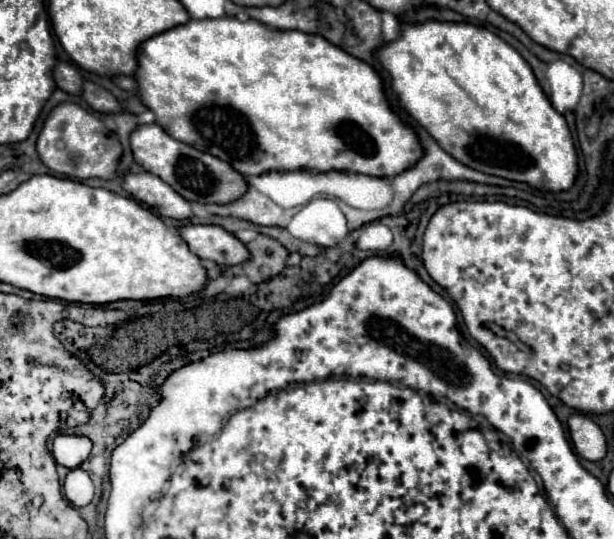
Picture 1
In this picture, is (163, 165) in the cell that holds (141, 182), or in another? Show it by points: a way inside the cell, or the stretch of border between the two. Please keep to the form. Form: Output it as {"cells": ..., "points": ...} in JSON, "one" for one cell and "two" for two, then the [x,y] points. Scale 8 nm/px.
{"cells":"two","points":[[138,169],[156,175],[164,183],[170,185],[178,195],[181,195],[194,206]]}

